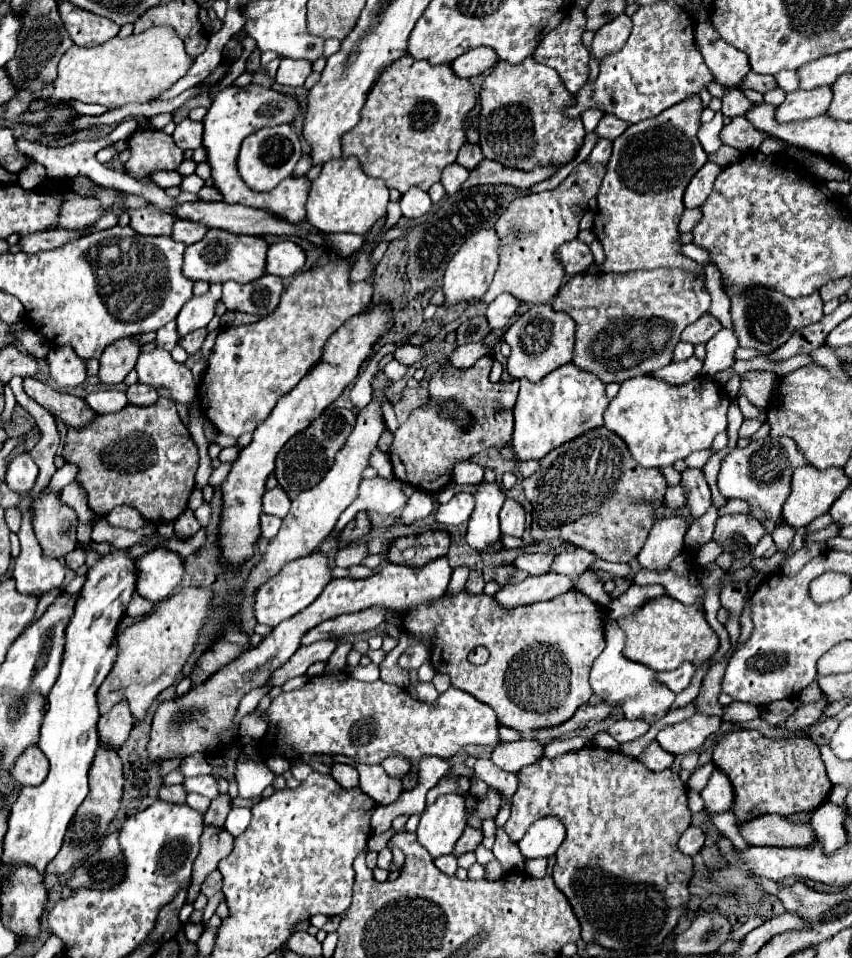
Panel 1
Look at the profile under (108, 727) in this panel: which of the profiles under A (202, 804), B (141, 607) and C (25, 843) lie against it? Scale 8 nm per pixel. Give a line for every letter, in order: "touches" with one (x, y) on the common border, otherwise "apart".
A: apart
B: apart
C: touches (97, 729)

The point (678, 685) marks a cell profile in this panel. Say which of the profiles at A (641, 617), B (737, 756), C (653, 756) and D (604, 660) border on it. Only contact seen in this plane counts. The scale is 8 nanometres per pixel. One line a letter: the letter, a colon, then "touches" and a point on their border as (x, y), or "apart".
A: touches (677, 666)
B: apart
C: apart
D: touches (663, 684)

